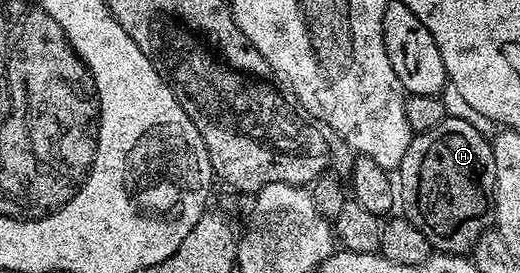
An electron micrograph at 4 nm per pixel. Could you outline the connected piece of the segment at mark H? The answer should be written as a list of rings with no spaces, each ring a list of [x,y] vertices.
[[[450,117],[441,121],[441,125],[435,126],[434,129],[412,134],[409,149],[405,149],[405,157],[401,157],[401,165],[397,169],[397,199],[401,204],[401,211],[403,207],[402,214],[413,225],[417,225],[417,229],[421,229],[421,233],[425,233],[425,237],[431,242],[431,246],[436,252],[445,255],[467,255],[474,252],[475,243],[492,226],[495,217],[495,158],[491,148],[491,139],[477,133],[477,129],[473,129],[473,125],[469,125],[469,121]]]

